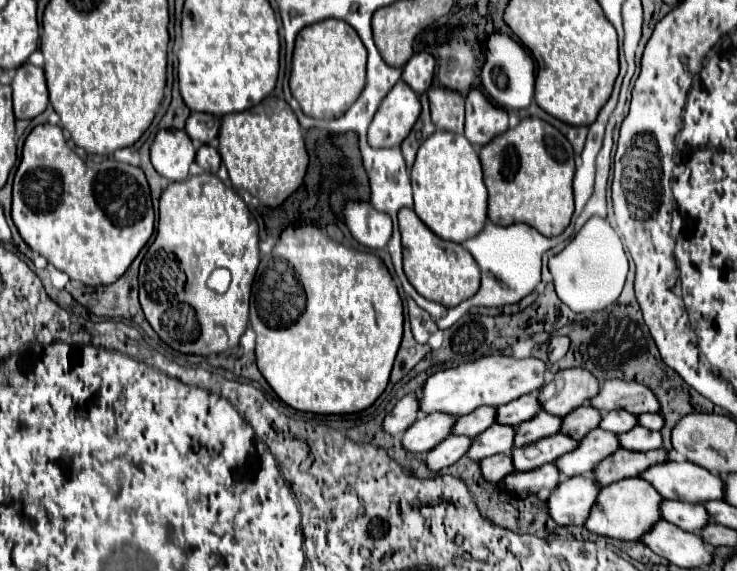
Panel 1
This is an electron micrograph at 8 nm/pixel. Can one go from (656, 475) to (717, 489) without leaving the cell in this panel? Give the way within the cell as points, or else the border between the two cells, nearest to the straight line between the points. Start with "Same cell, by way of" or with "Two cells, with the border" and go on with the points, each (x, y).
Same cell, by way of (686, 486)

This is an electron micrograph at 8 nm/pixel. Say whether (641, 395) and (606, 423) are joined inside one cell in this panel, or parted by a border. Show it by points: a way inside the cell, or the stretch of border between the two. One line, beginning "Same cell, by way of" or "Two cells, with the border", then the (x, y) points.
Two cells, with the border (603, 412), (607, 413), (611, 412), (611, 410), (623, 409), (627, 410), (627, 412), (631, 412), (631, 414), (636, 414), (638, 417)

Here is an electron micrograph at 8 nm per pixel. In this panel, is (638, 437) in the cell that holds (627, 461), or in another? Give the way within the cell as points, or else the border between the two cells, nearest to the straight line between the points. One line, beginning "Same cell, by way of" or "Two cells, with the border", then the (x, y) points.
Two cells, with the border (620, 447), (626, 448), (627, 450), (639, 452), (662, 448)

